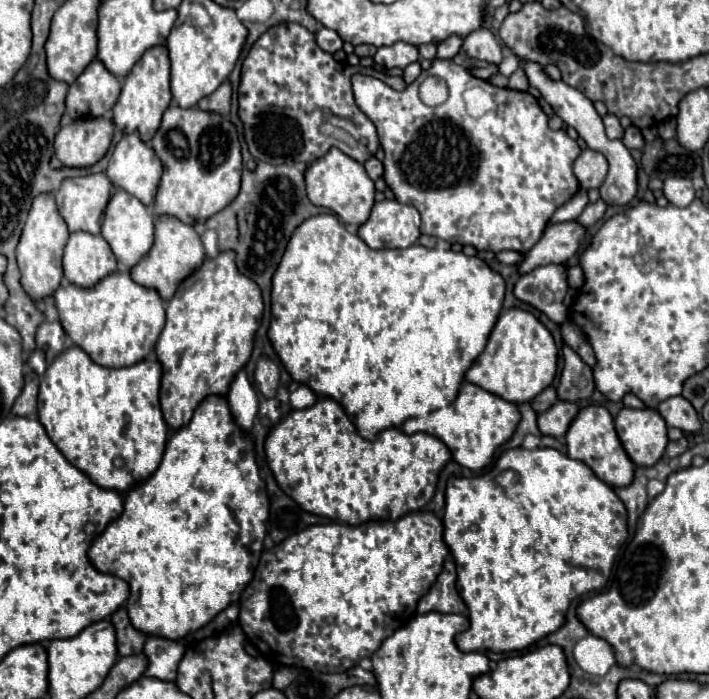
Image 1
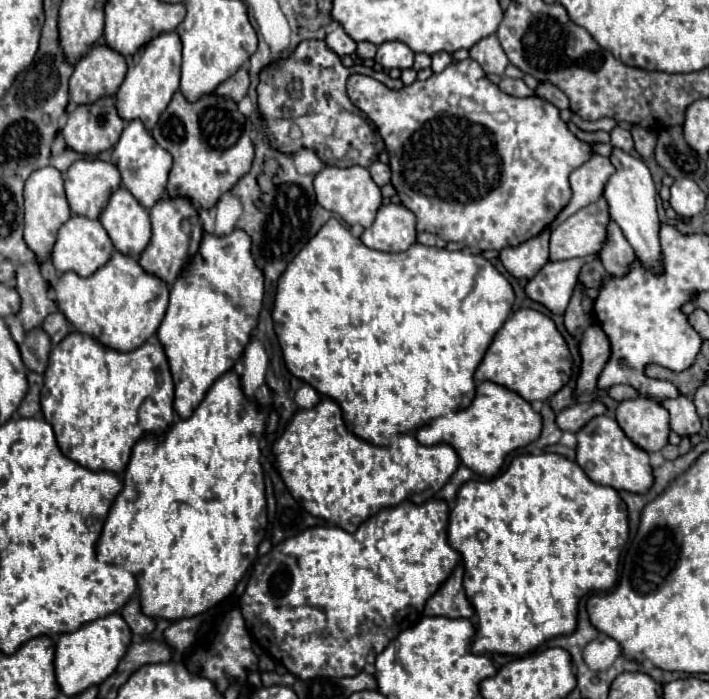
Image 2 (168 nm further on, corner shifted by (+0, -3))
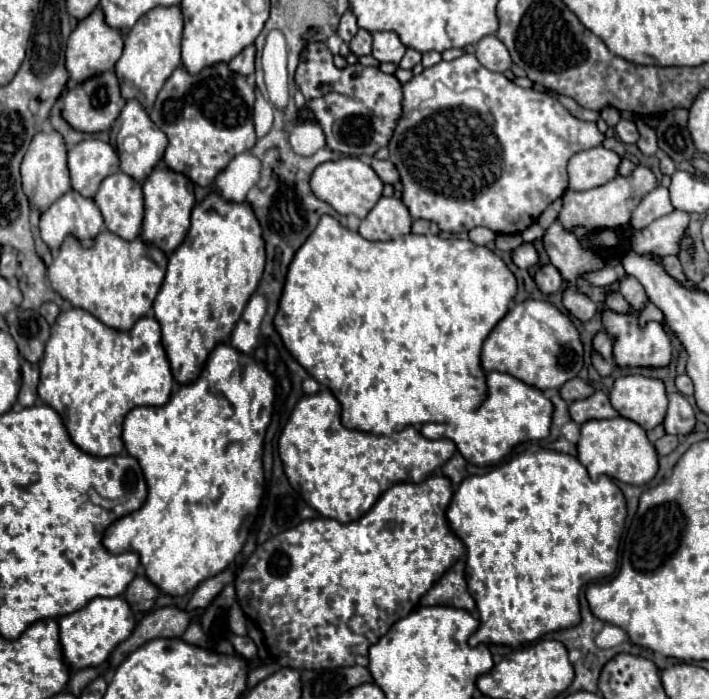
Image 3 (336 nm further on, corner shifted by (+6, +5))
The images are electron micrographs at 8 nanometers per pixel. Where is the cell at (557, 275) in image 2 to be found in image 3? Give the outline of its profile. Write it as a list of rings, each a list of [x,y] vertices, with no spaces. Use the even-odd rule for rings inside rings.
[[[545,264],[537,270],[535,274],[535,284],[543,294],[555,294],[557,290],[561,290],[563,278],[559,274],[559,270],[553,264]]]

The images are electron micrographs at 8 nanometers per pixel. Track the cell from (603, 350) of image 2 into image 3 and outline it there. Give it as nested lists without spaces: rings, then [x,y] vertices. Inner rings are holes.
[[[595,334],[591,346],[593,346],[593,350],[595,350],[597,354],[601,354],[607,362],[611,362],[611,346],[613,346],[613,342],[611,342],[611,338],[609,338],[607,334]]]

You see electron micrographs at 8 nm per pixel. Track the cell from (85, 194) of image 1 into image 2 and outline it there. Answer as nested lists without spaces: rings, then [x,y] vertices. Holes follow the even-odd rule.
[[[97,158],[77,160],[65,174],[65,194],[71,212],[99,218],[111,192],[121,186],[119,170],[111,162]]]

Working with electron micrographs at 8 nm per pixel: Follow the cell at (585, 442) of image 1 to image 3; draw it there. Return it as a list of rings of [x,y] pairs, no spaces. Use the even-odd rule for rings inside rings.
[[[623,416],[587,420],[581,426],[581,438],[577,442],[577,458],[587,468],[589,476],[593,476],[593,480],[605,474],[613,480],[641,486],[647,484],[657,472],[657,452],[649,442],[645,430]]]

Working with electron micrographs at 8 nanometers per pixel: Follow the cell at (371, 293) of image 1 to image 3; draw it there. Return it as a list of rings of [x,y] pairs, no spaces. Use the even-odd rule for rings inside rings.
[[[321,216],[317,228],[311,232],[311,236],[305,240],[305,244],[295,252],[289,272],[285,276],[283,294],[279,300],[279,310],[273,320],[285,348],[291,352],[291,356],[325,388],[329,388],[335,398],[341,404],[343,418],[341,422],[351,430],[371,432],[371,434],[391,434],[397,430],[403,430],[405,426],[419,426],[427,423],[462,422],[469,420],[473,410],[483,402],[485,398],[485,372],[479,362],[481,346],[493,326],[505,316],[509,310],[509,304],[517,292],[517,280],[511,274],[511,270],[505,266],[505,262],[495,256],[489,248],[475,246],[471,240],[443,240],[439,236],[419,236],[419,234],[407,234],[399,240],[387,240],[387,242],[371,242],[359,236],[357,232],[343,228],[333,216]]]

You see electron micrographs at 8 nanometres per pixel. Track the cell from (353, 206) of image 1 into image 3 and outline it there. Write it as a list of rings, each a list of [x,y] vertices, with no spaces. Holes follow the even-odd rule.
[[[343,156],[339,160],[331,160],[315,168],[315,172],[311,174],[311,190],[319,200],[331,204],[339,214],[355,214],[359,218],[365,218],[375,206],[375,202],[381,198],[383,182],[369,164],[361,162],[359,158]]]

